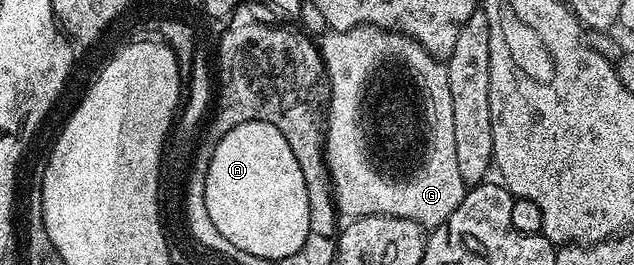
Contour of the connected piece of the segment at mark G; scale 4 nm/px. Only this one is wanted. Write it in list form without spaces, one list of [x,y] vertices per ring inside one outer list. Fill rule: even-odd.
[[[360,25],[357,29],[347,29],[346,31],[342,31],[341,33],[338,33],[335,31],[325,32],[323,34],[323,36],[321,36],[319,38],[318,48],[320,50],[320,58],[323,59],[323,61],[324,61],[324,69],[328,73],[328,86],[330,87],[330,99],[328,100],[328,116],[326,118],[326,128],[324,130],[324,158],[326,159],[326,163],[328,164],[328,173],[329,173],[329,175],[331,177],[331,181],[332,181],[332,196],[335,197],[335,206],[338,210],[339,216],[344,219],[369,217],[370,215],[386,215],[387,217],[401,217],[402,219],[410,219],[411,221],[417,221],[417,223],[419,225],[424,226],[425,230],[428,230],[428,231],[435,229],[437,225],[445,224],[445,222],[447,222],[448,216],[450,214],[452,214],[455,211],[455,209],[458,207],[458,203],[462,203],[462,199],[464,198],[464,194],[466,192],[466,186],[465,186],[464,180],[462,179],[462,175],[458,171],[458,162],[456,159],[457,149],[454,147],[454,99],[452,96],[450,96],[450,79],[448,78],[447,64],[441,63],[439,60],[437,60],[437,58],[430,56],[430,54],[428,54],[428,52],[424,48],[422,48],[422,46],[419,45],[419,43],[417,43],[417,41],[414,40],[413,37],[408,37],[404,33],[393,33],[391,29],[379,29],[378,27],[374,27],[373,25]],[[386,56],[388,56],[389,58],[399,58],[401,60],[405,60],[405,59],[409,60],[409,64],[413,65],[413,70],[417,71],[418,74],[420,74],[419,75],[420,84],[422,84],[422,87],[425,88],[425,92],[426,92],[425,100],[427,100],[427,103],[428,103],[429,129],[431,130],[432,137],[431,137],[431,149],[429,149],[429,154],[428,154],[427,168],[423,169],[423,172],[419,173],[419,176],[415,176],[414,179],[406,179],[404,181],[401,179],[397,179],[395,176],[389,175],[387,172],[384,172],[379,169],[375,169],[374,167],[369,166],[368,160],[365,160],[364,144],[362,144],[362,142],[361,142],[360,128],[357,128],[357,105],[359,105],[359,103],[360,103],[360,98],[362,98],[363,95],[367,94],[367,92],[368,92],[368,75],[370,73],[372,73],[373,66],[376,66],[377,62],[380,62],[380,60],[383,60],[384,57],[386,57]]]

